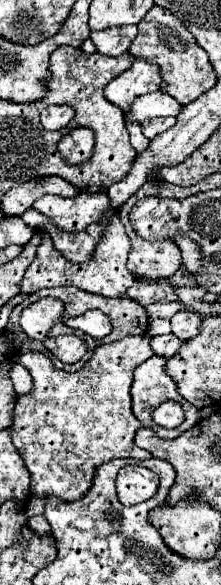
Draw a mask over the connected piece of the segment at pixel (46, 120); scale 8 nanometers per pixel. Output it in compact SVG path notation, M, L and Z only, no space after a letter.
M48 106L40 114L40 122L46 130L62 130L74 118L72 106Z

